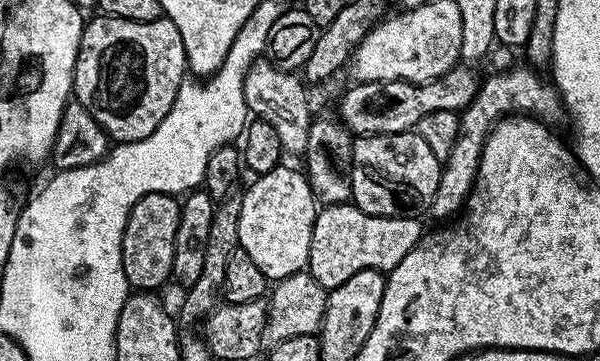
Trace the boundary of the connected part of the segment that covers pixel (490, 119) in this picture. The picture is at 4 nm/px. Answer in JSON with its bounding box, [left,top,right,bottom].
[431,66,566,216]

